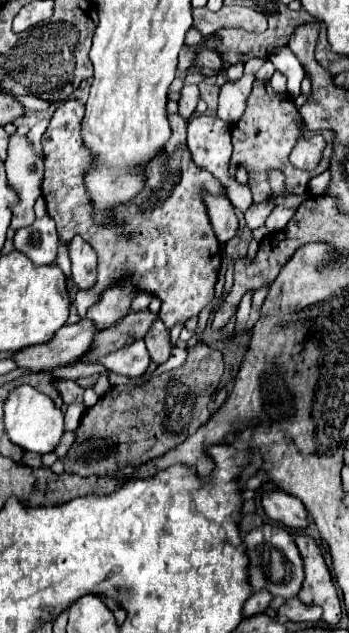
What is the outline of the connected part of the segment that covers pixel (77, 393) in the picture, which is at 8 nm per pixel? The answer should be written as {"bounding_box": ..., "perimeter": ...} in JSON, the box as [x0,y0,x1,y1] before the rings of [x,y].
{"bounding_box":[55,381,83,403],"perimeter":[[[55,381],[55,389],[63,397],[65,403],[81,401],[83,399],[83,387],[79,387],[75,381]]]}

